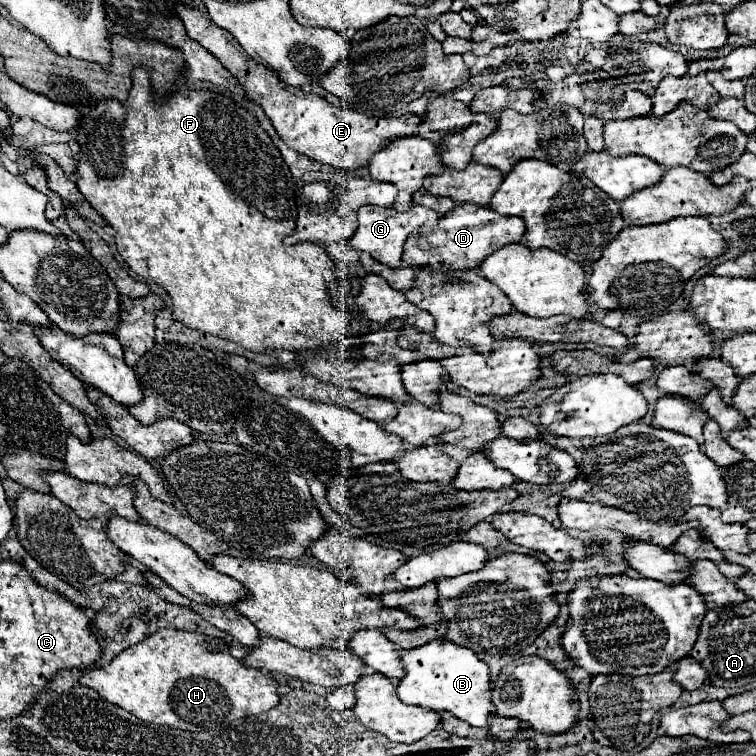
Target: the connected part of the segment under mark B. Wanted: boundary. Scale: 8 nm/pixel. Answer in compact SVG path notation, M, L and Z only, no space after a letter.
M431 640L419 648L399 650L405 676L397 684L397 696L405 704L419 704L431 710L445 710L471 726L487 726L491 714L489 666L469 648L449 640Z

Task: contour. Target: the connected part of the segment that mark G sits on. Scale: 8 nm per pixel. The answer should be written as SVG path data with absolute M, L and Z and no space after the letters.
M413 204L407 212L395 212L393 208L379 208L379 206L363 206L357 212L357 218L359 218L359 228L357 228L355 236L349 240L349 244L355 250L369 252L375 260L379 260L381 264L385 264L389 268L401 266L403 242L413 230L419 230L421 226L435 226L439 220L437 212L433 212L431 208L419 206L419 204Z

